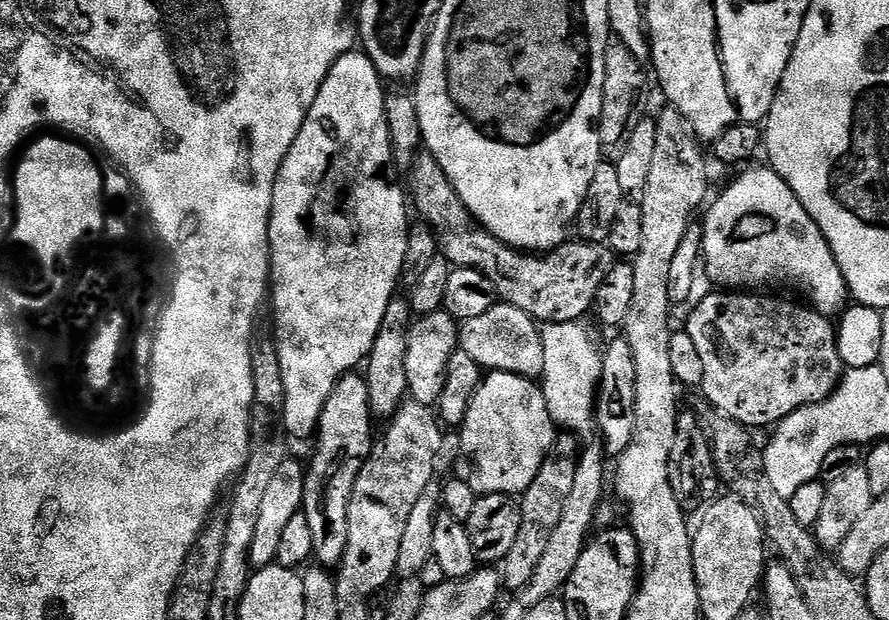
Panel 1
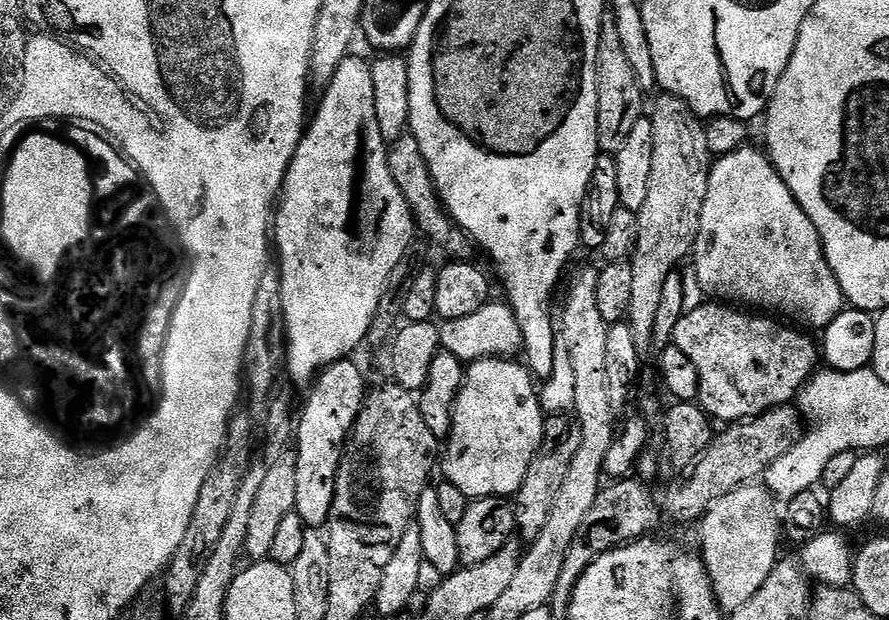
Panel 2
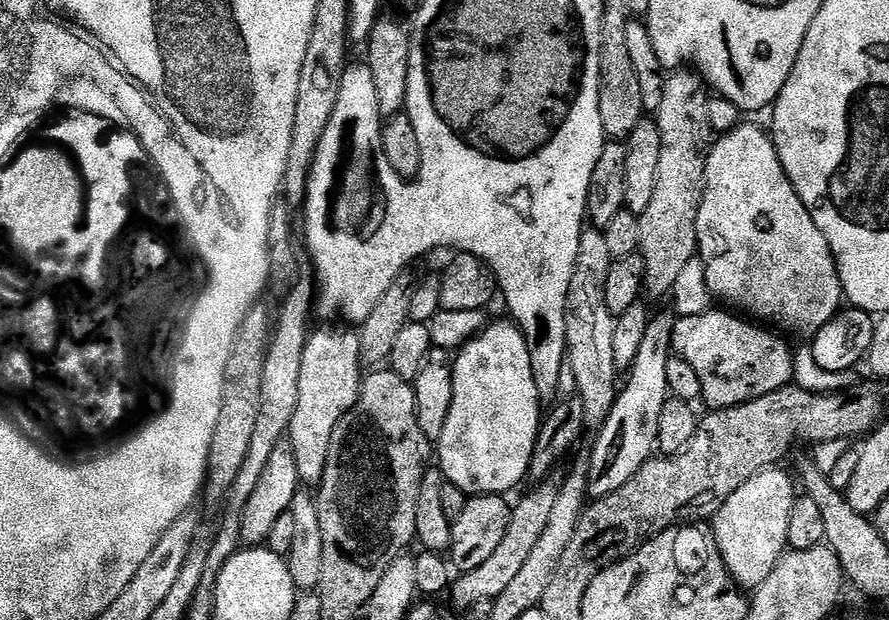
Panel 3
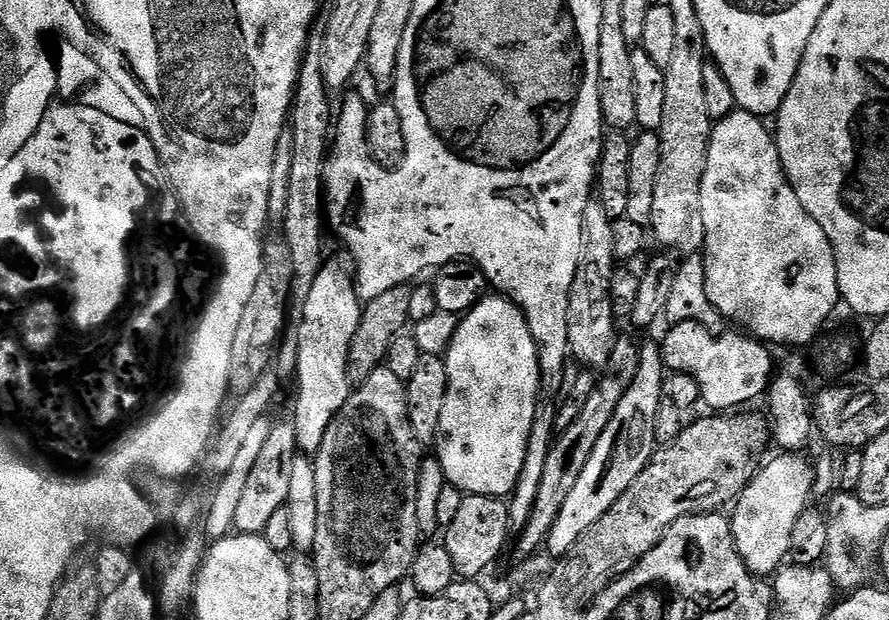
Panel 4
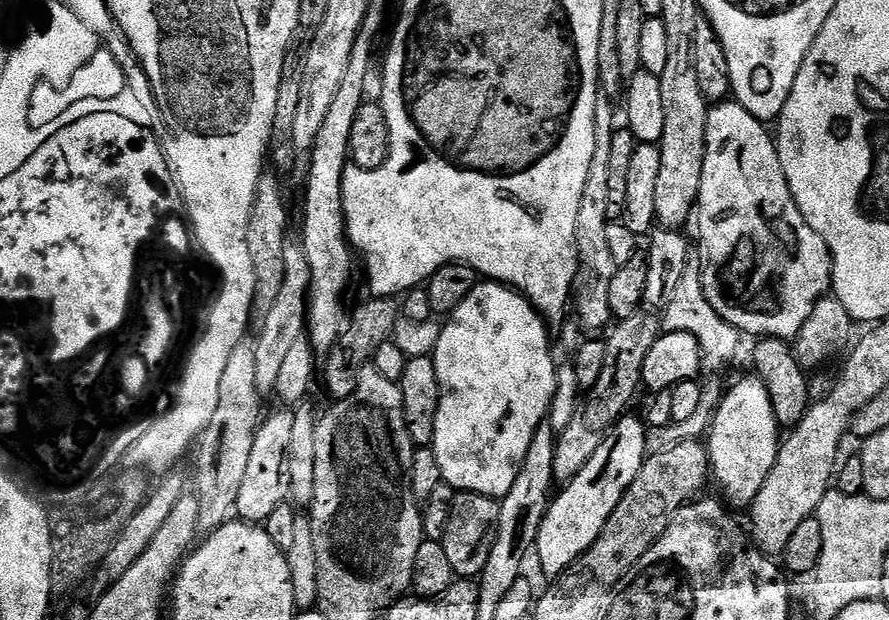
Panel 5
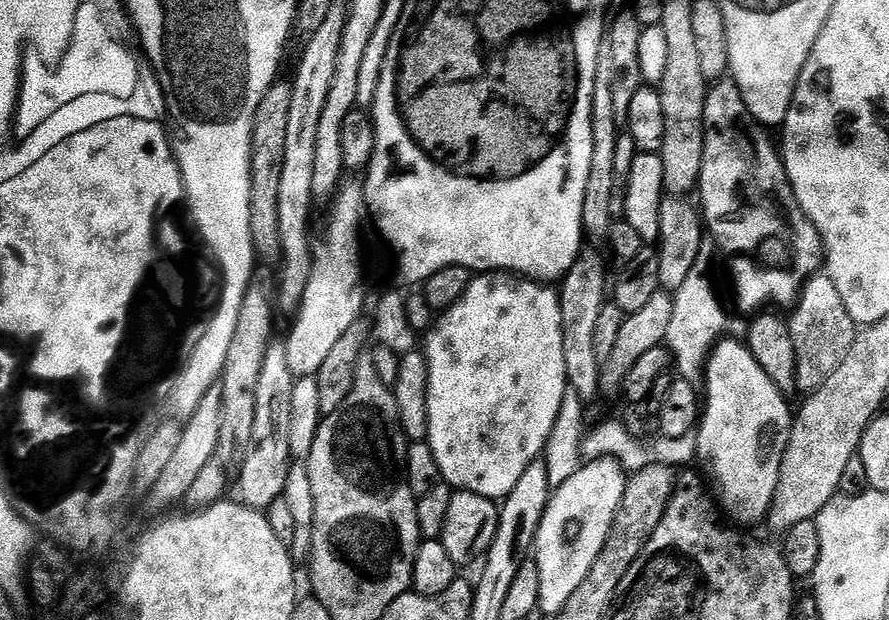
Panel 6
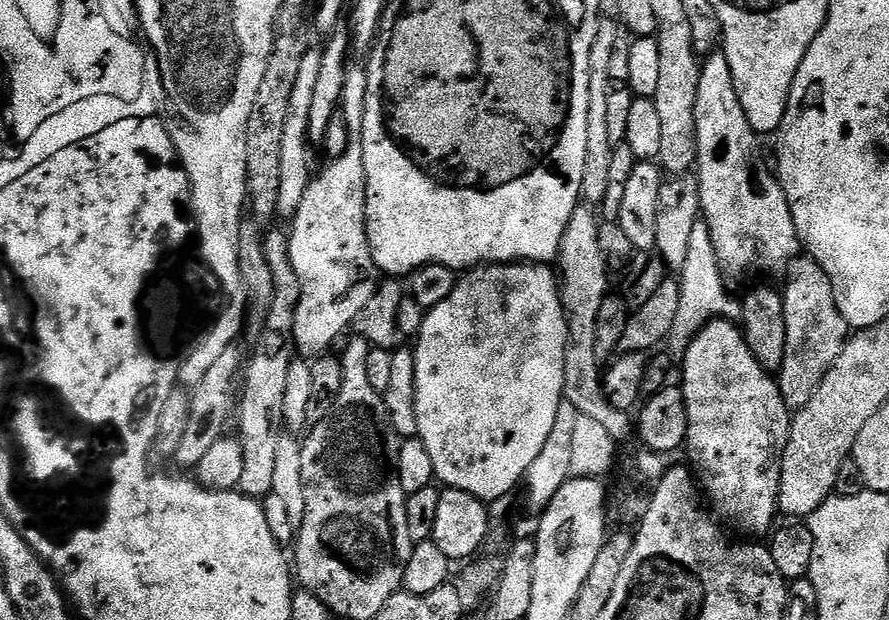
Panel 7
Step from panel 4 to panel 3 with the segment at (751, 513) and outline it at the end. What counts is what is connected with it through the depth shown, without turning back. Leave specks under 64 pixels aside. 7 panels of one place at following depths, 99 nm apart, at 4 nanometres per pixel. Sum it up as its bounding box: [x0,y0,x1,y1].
[710,466,798,590]

